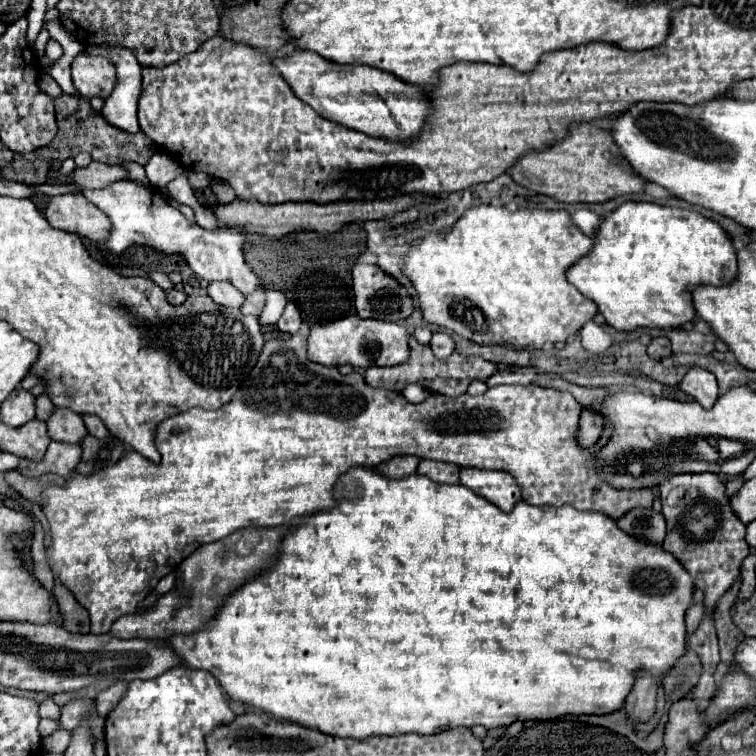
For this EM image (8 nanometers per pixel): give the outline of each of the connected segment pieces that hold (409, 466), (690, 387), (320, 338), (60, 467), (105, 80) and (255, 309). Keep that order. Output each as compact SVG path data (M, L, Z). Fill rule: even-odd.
M395 456L387 462L381 462L377 466L377 472L383 472L385 476L391 476L391 478L399 478L399 476L417 474L417 466L419 466L417 456Z
M693 366L685 376L683 380L679 382L679 388L687 394L691 394L703 408L711 408L719 396L719 390L717 390L717 380L715 376L705 370L705 368L697 368Z
M347 316L331 324L313 326L309 334L309 356L311 360L325 366L351 364L357 368L369 366L395 366L409 360L411 334L393 322L383 320L361 320L357 316Z
M51 440L45 456L41 460L23 460L23 464L17 468L19 472L27 476L39 476L45 472L53 472L59 476L69 476L75 466L81 460L81 444L65 444Z
M81 52L71 62L71 78L83 98L107 98L107 92L115 86L115 66L103 56Z
M257 288L257 290L253 290L251 294L245 296L245 302L243 302L243 306L241 306L241 312L243 312L243 314L259 316L263 304L265 304L265 292Z

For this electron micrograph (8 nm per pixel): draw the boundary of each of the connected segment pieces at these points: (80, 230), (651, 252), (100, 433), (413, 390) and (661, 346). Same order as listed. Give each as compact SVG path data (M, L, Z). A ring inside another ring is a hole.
M83 194L53 196L45 208L45 218L53 228L85 236L93 242L103 240L111 230L107 216Z
M625 202L601 220L589 254L567 268L567 280L589 300L593 300L605 322L615 330L635 328L677 328L695 318L691 292L699 284L729 284L737 274L735 248L727 232L713 220L693 210L659 206L653 202Z
M81 414L81 418L83 418L83 422L85 422L89 434L93 434L93 436L97 436L97 438L107 438L107 436L109 436L109 430L105 428L103 420L99 420L99 416Z
M407 384L407 386L401 390L401 394L403 394L409 402L421 402L421 400L425 400L425 398L429 396L429 392L427 392L423 386L417 386L417 384Z
M657 336L651 340L651 344L647 346L647 354L655 360L661 360L661 358L667 358L671 356L671 342L669 338L663 338L663 336Z

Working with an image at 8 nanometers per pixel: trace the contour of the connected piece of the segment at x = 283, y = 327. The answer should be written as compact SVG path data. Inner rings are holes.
M289 302L277 322L277 328L281 332L289 332L289 334L295 334L299 328L301 328L301 316L299 316L299 310L295 308L293 302Z

